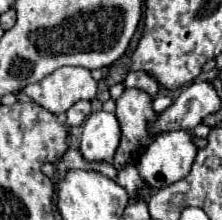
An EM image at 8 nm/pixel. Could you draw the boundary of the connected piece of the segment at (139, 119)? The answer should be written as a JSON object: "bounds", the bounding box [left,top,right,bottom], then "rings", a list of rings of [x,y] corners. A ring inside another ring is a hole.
{"bounds":[113,88,157,168],"rings":[[[125,88],[125,92],[117,98],[117,120],[121,124],[121,144],[113,158],[115,168],[121,168],[127,162],[137,164],[141,154],[153,142],[147,134],[147,124],[157,118],[151,106],[149,94],[137,88]]]}

